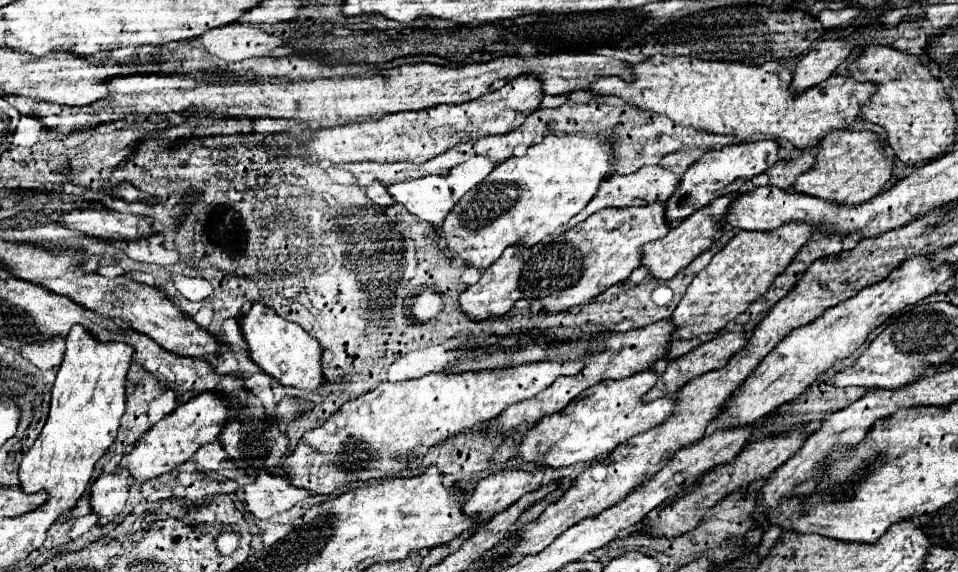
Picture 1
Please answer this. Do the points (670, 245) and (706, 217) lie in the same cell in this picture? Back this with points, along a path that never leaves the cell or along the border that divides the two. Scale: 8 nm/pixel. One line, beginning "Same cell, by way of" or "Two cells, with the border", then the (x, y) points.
Same cell, by way of (675, 246), (696, 222)

